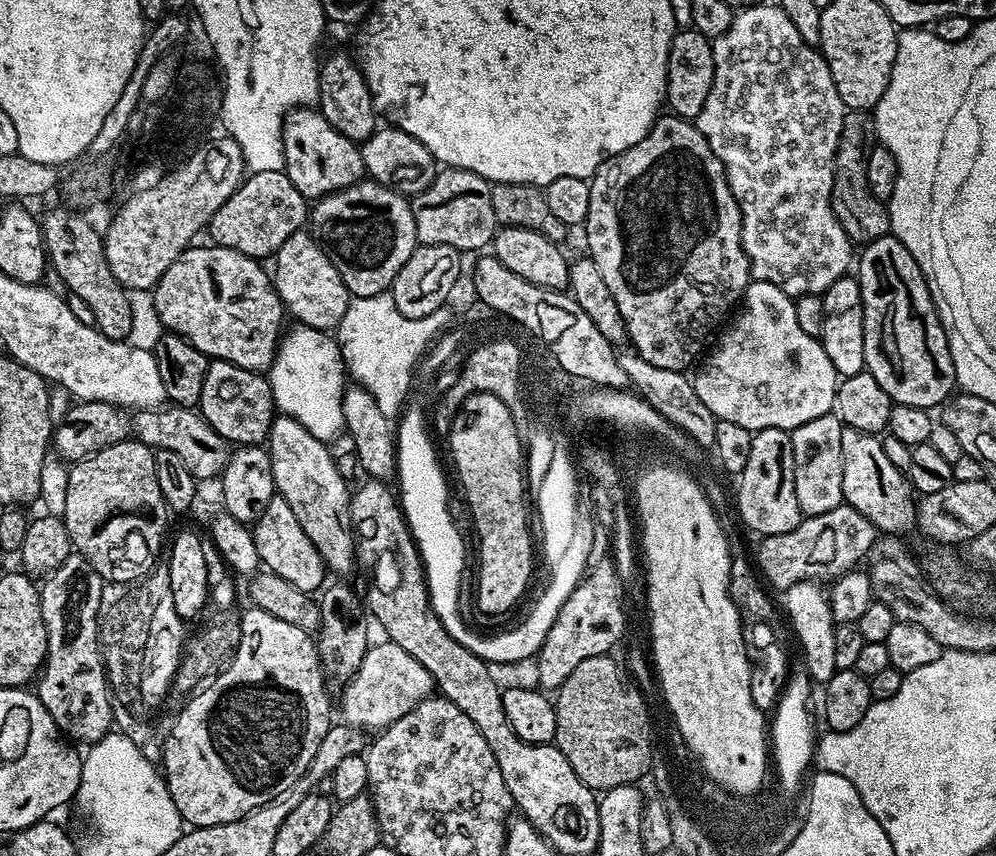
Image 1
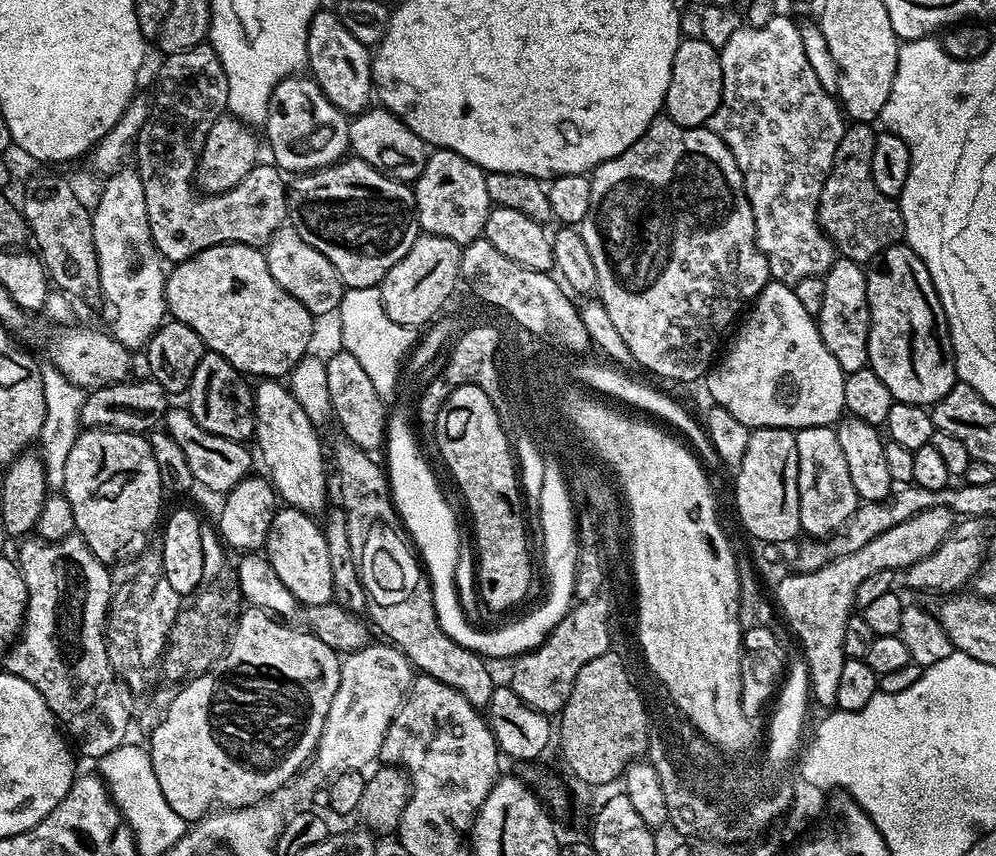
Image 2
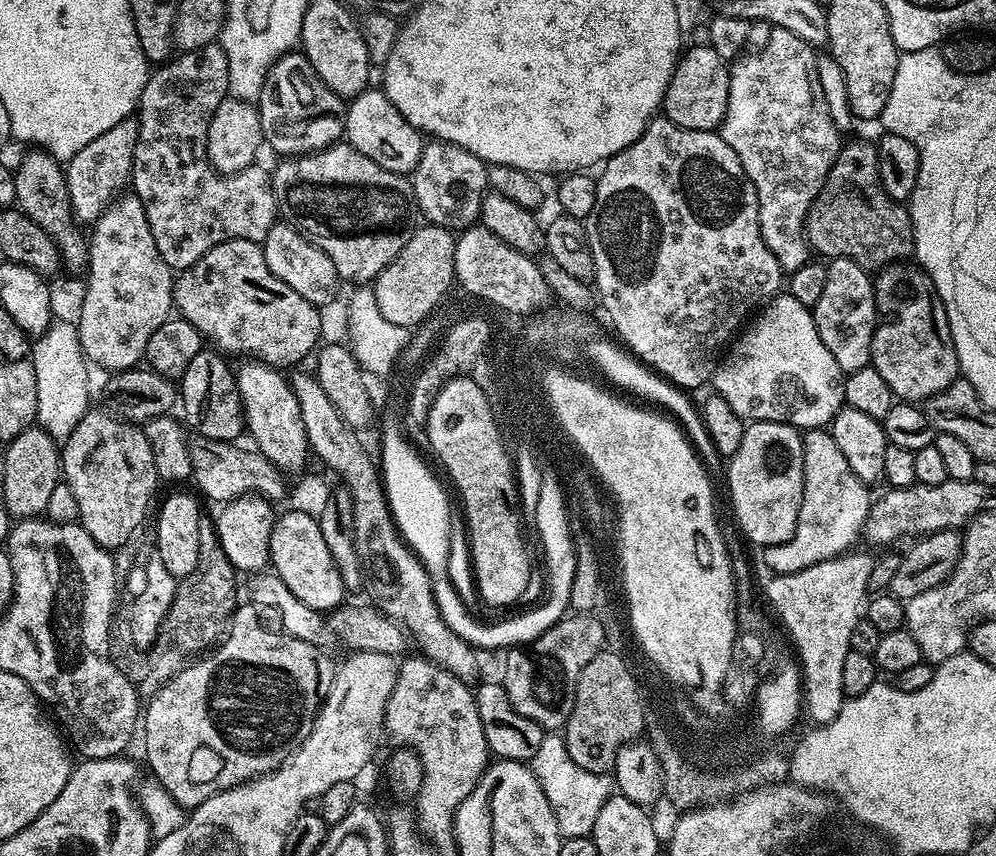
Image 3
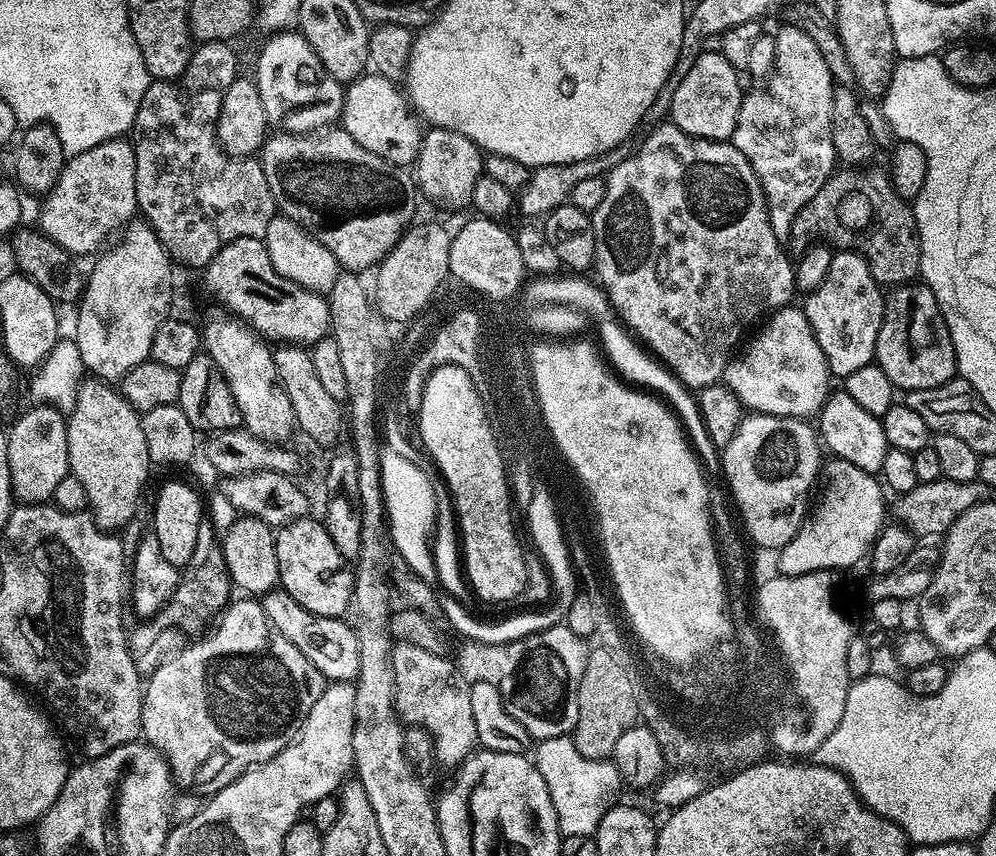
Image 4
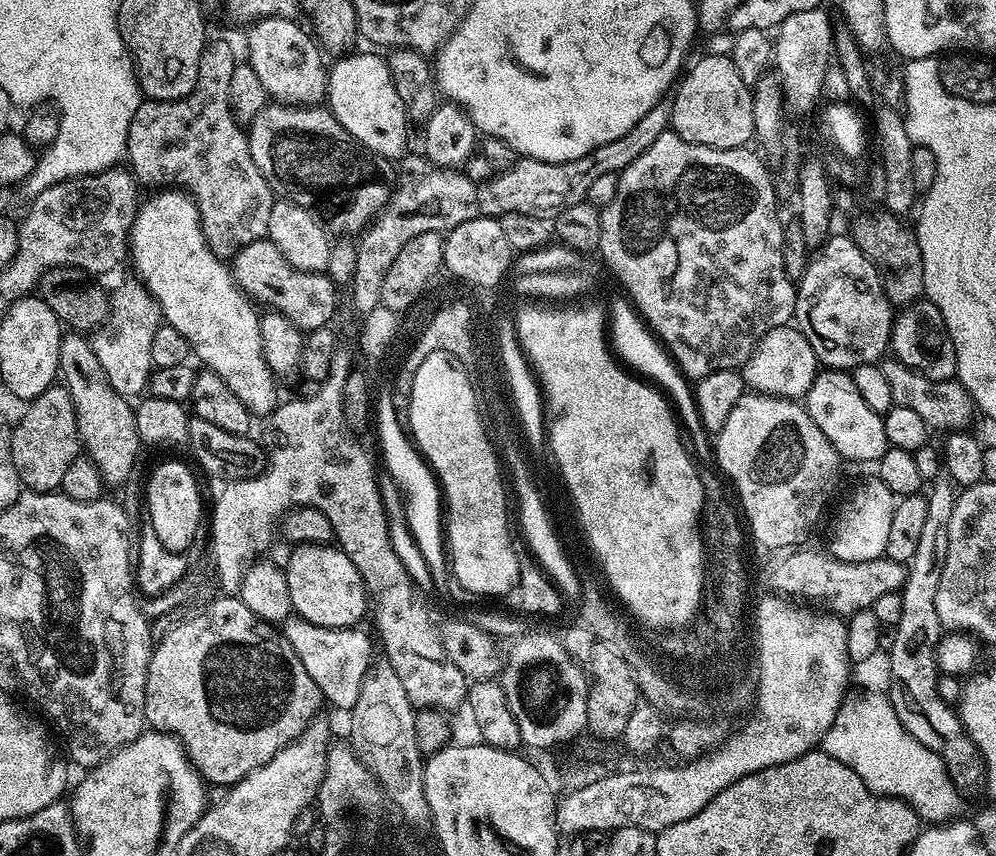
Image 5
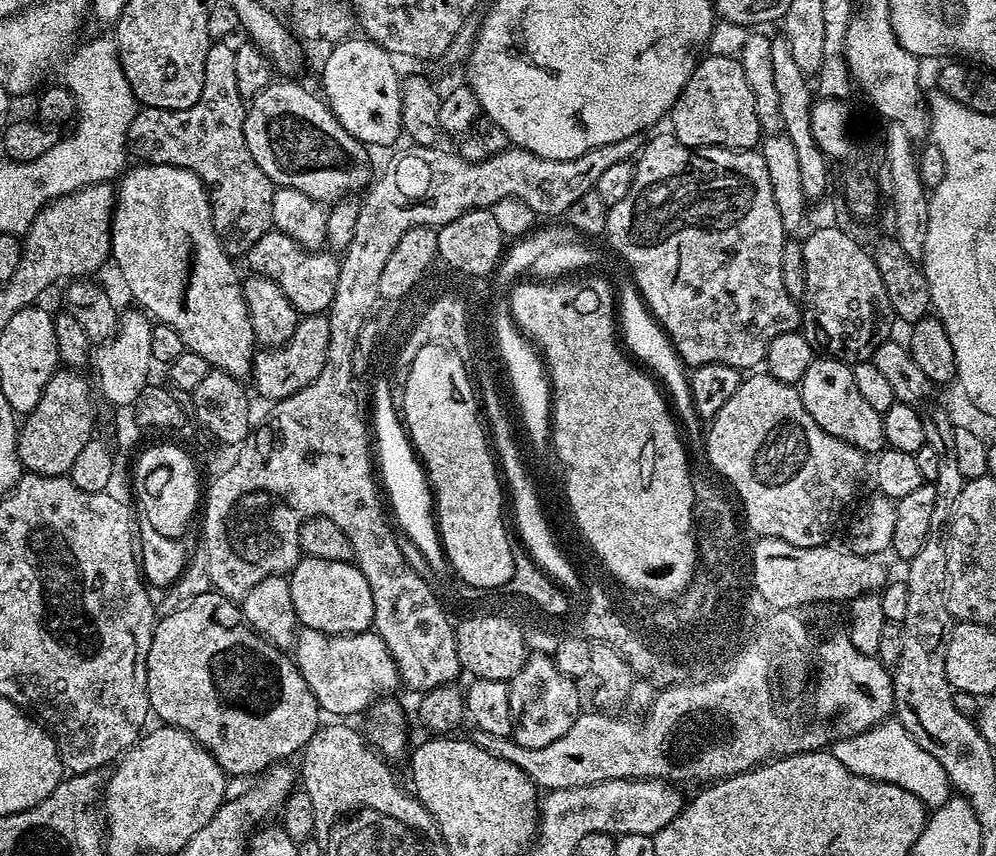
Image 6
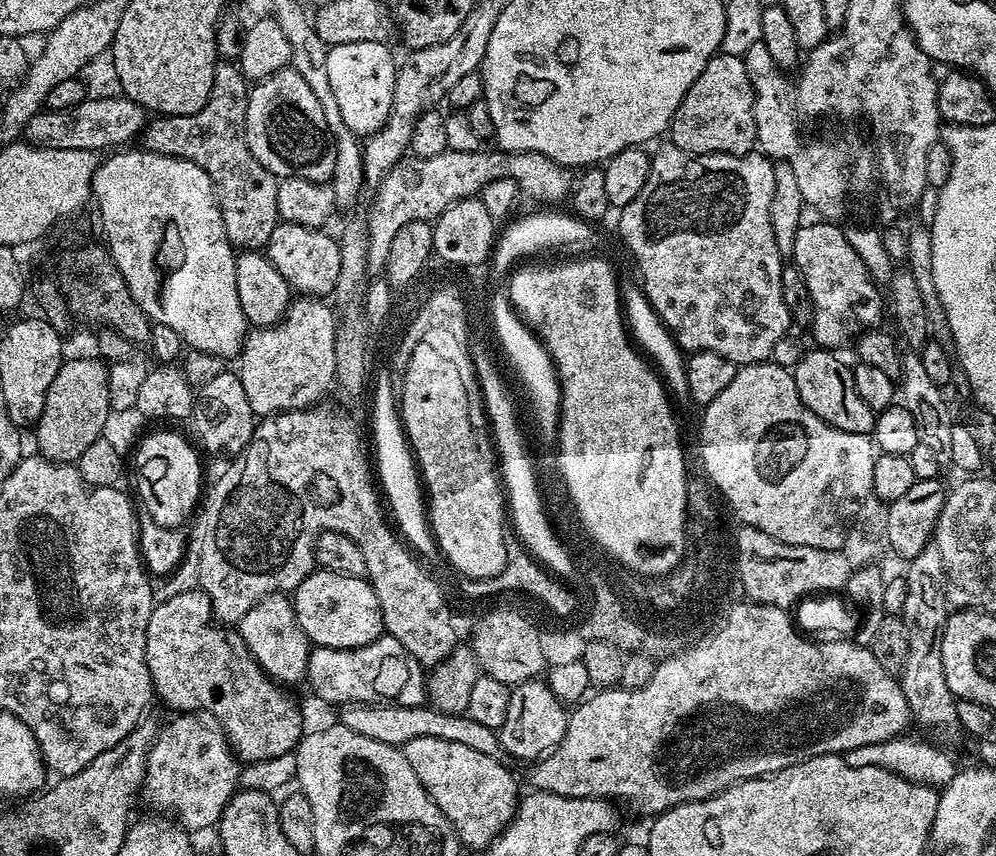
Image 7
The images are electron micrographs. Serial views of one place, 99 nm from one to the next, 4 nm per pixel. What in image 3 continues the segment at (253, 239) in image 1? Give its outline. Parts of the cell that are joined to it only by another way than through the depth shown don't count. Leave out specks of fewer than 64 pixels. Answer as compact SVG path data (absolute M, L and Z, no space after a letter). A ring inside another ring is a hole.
M217 42L215 44L207 44L206 46L198 46L198 50L184 50L181 52L181 56L179 53L175 58L159 65L149 75L146 86L140 95L138 105L138 142L134 150L132 178L130 181L131 191L140 199L142 206L146 210L146 222L150 222L150 234L154 234L154 246L158 246L158 254L162 254L162 258L174 270L192 268L207 252L214 250L214 246L218 246L227 240L249 240L255 244L263 245L266 234L270 234L270 230L278 223L276 195L272 189L272 177L267 167L264 169L260 168L261 166L253 166L251 168L244 168L240 172L221 174L212 167L207 159L204 159L208 155L206 122L212 117L214 110L218 110L218 106L225 96L229 95L228 71L230 70L230 62L226 62L226 54L222 50L222 46Z

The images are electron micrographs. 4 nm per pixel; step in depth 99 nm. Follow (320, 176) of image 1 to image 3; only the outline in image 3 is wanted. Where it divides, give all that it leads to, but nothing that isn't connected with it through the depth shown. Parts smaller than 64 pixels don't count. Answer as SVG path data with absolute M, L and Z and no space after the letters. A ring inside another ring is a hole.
M300 50L285 52L270 66L258 97L258 107L264 144L281 152L279 155L284 158L317 152L345 135L345 101L318 78L314 66L310 66Z

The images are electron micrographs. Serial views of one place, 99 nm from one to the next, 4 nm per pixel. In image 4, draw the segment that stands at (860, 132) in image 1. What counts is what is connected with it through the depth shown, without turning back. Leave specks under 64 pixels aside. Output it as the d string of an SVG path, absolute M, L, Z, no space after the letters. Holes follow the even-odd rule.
M870 170L842 171L829 176L822 190L794 218L792 234L786 240L789 257L798 258L820 237L833 249L856 252L870 266L877 284L885 289L913 283L920 275L922 250L912 204L892 189L891 179L885 173L883 176Z

